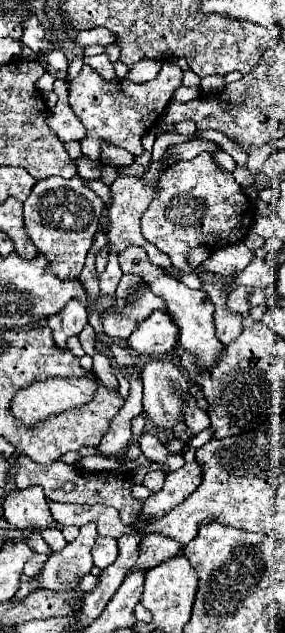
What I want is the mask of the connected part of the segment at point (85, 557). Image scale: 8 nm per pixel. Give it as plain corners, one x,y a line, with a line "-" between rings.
94,524
82,526
78,538
74,542
70,542
64,550
54,552
36,578
28,578
26,574
22,574
16,598
24,598
34,588
50,588
50,590
78,588
82,576
90,574
90,570
94,566
90,550
92,550
96,538
98,538
98,532
96,532

